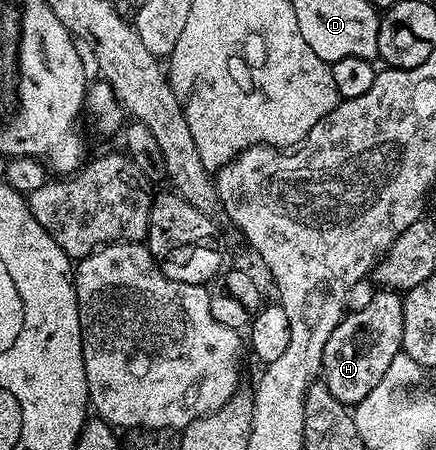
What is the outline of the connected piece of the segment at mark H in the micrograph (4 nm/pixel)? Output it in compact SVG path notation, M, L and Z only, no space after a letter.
M377 289L366 308L352 313L345 313L340 319L338 328L330 332L330 340L326 340L326 352L322 352L322 380L330 395L347 408L356 407L360 400L365 399L374 386L386 373L394 356L398 356L404 344L404 299L395 290Z

